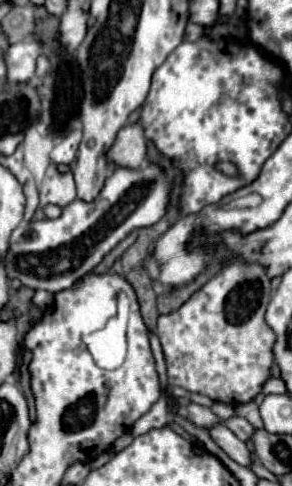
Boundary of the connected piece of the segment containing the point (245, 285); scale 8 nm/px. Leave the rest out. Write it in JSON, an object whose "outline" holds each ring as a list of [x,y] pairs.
{"outline":[[[231,261],[197,293],[193,293],[177,311],[161,315],[157,323],[157,337],[161,337],[161,347],[165,353],[169,385],[207,395],[213,401],[221,401],[227,405],[243,405],[253,401],[261,393],[265,381],[271,377],[271,365],[275,363],[275,333],[265,323],[265,309],[269,305],[271,293],[271,279],[265,265]]]}

